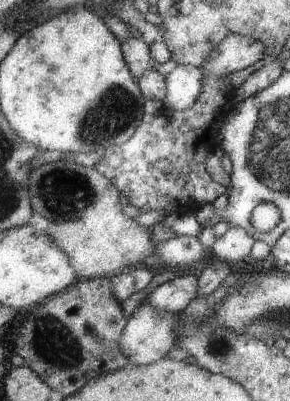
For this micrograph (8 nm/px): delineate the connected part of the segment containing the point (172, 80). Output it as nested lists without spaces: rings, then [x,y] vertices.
[[[181,66],[167,74],[168,94],[163,101],[163,106],[172,110],[186,110],[195,105],[196,99],[203,93],[205,74],[201,66]]]

